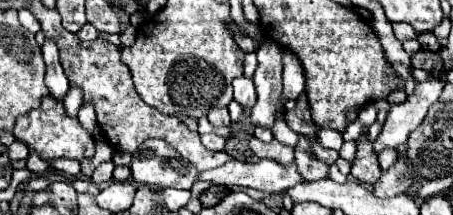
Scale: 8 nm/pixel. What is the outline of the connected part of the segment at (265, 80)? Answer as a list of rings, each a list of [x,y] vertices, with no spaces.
[[[263,43],[257,49],[257,59],[259,65],[253,75],[257,103],[251,111],[251,121],[255,127],[271,129],[285,105],[281,85],[281,49],[275,43]]]

